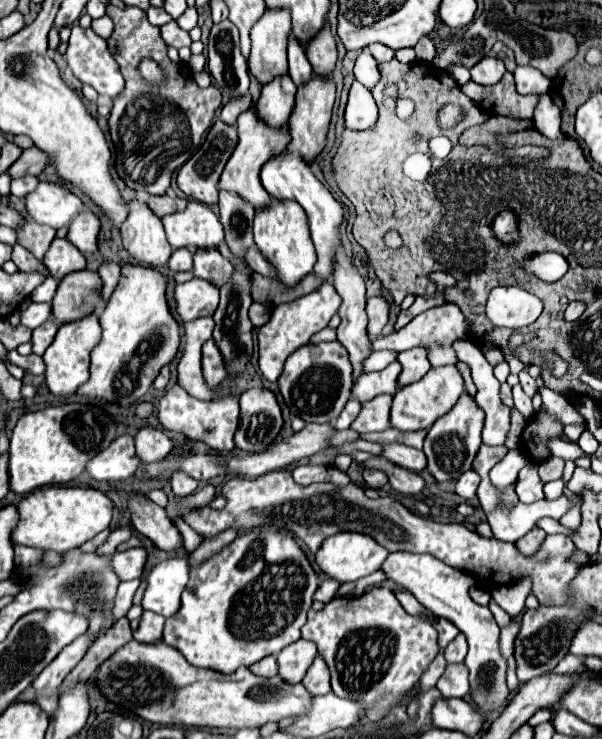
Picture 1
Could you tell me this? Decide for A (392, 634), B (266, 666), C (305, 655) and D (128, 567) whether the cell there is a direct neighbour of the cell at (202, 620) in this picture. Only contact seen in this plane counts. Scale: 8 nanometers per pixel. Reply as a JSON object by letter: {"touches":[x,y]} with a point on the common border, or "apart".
{"A":{"touches":[304,623]},"B":{"touches":[261,659]},"C":{"touches":[287,645]},"D":"apart"}

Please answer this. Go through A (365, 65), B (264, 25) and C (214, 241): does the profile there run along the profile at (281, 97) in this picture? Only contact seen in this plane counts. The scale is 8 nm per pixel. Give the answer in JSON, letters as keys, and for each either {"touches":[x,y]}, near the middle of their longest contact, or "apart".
{"A":"apart","B":{"touches":[273,78]},"C":"apart"}

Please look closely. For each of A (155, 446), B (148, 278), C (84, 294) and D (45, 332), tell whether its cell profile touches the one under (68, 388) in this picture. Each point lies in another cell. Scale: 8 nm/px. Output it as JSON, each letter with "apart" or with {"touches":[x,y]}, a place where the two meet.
{"A":"apart","B":{"touches":[90,354]},"C":{"touches":[78,319]},"D":{"touches":[51,342]}}

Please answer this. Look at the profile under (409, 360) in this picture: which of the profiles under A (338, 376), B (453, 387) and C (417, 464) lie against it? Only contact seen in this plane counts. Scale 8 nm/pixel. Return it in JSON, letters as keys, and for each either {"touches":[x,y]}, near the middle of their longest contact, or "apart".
{"A":"apart","B":{"touches":[415,381]},"C":"apart"}

